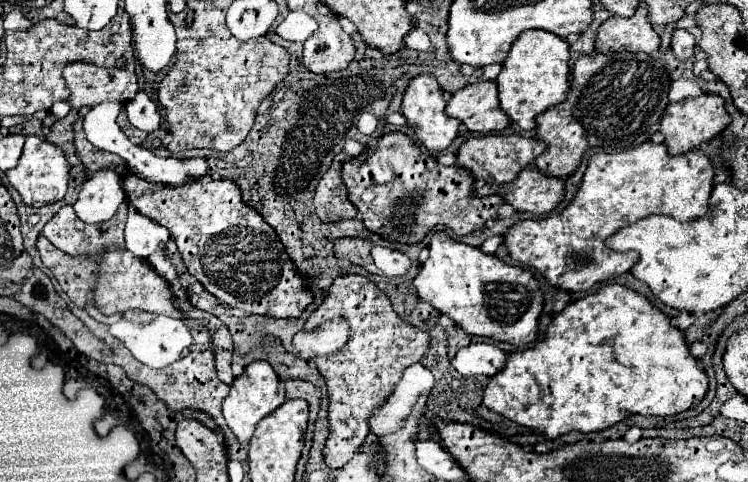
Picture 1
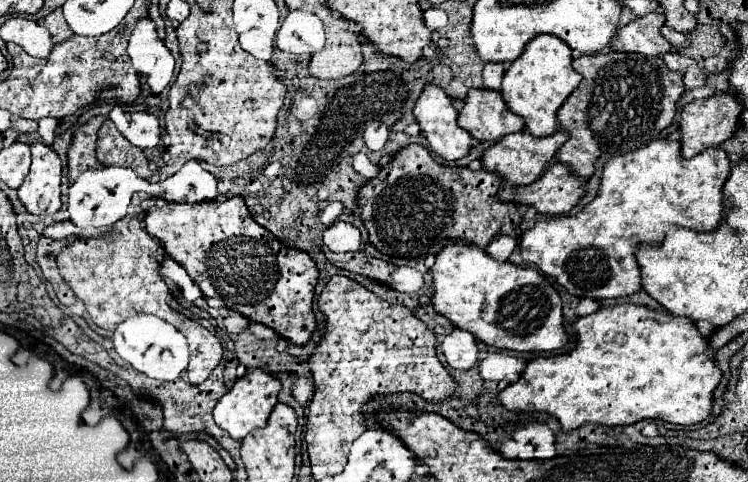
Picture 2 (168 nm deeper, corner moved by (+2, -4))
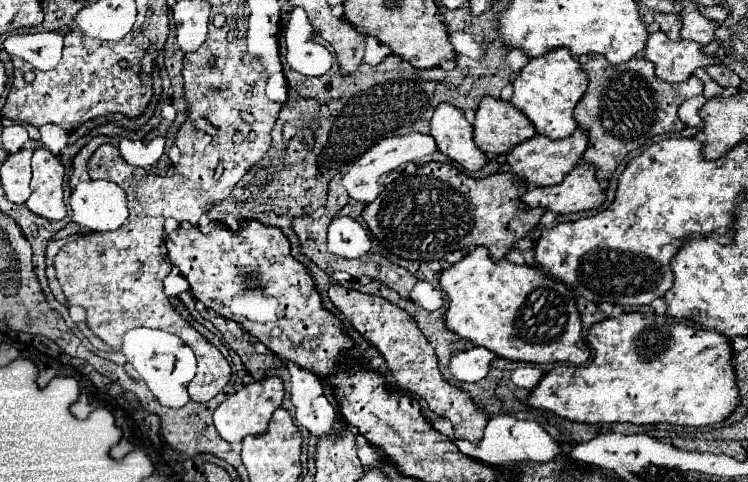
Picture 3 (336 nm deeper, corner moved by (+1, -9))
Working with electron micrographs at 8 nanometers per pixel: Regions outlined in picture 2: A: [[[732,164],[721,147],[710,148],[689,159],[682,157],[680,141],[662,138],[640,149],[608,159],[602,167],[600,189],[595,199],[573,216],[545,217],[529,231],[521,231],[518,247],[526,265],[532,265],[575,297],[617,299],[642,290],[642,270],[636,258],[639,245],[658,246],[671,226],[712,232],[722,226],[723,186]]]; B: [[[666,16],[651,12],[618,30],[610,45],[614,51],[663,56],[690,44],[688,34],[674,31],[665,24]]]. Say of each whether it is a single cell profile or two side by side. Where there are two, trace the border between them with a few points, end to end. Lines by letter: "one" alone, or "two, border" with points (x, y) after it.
A: one
B: two, border (664, 23), (660, 27), (660, 33), (675, 50)

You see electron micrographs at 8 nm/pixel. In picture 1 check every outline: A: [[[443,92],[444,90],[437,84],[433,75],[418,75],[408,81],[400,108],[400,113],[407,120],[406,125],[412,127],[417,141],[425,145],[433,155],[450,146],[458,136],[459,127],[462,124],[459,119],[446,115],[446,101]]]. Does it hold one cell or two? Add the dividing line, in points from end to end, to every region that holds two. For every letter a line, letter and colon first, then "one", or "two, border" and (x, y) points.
A: one

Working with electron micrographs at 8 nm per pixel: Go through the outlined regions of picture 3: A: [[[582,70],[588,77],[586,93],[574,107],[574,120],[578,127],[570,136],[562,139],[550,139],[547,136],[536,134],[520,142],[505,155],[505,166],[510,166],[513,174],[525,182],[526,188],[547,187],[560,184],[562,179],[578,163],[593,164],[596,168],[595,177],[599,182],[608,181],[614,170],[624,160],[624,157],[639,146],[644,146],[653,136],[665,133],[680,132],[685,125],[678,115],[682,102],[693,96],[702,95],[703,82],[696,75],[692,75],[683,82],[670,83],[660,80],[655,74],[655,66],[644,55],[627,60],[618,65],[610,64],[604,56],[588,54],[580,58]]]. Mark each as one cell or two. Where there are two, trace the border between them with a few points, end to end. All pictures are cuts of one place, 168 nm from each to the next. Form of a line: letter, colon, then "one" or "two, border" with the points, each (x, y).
A: two, border (579, 128), (587, 135), (587, 143), (581, 153), (582, 161)

